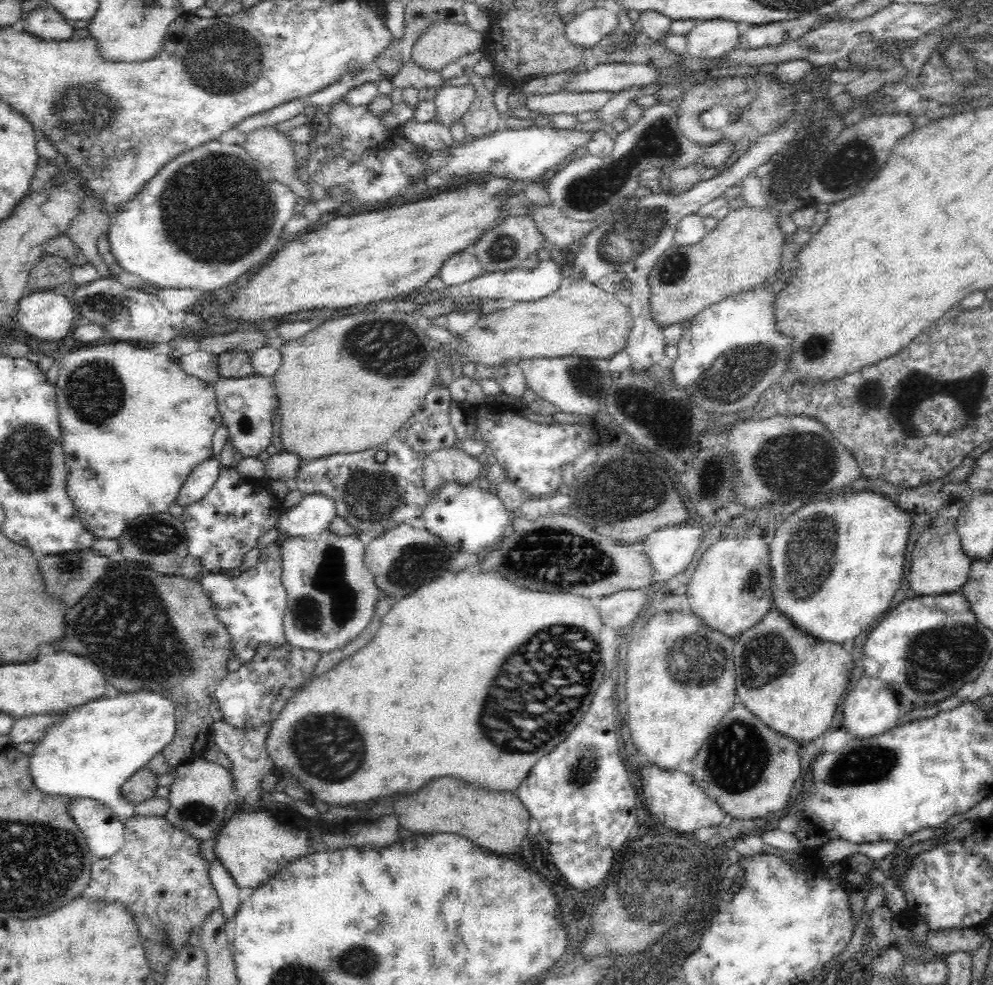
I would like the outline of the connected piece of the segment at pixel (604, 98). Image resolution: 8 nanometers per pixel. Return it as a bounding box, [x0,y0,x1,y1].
[527,92,617,117]

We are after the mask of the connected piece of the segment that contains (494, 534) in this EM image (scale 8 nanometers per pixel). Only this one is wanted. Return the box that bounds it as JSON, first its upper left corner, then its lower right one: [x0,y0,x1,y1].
[420,482,513,554]

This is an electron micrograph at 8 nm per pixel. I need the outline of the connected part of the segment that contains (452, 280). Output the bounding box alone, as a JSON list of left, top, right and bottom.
[438,250,483,288]

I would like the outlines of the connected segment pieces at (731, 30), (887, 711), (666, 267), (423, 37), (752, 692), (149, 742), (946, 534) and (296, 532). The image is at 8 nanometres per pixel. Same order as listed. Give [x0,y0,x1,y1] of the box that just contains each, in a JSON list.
[[687,21,739,61],[844,674,900,738],[648,207,785,329],[409,20,485,71],[734,608,855,742],[29,691,177,824],[908,515,973,596],[274,493,335,538]]

